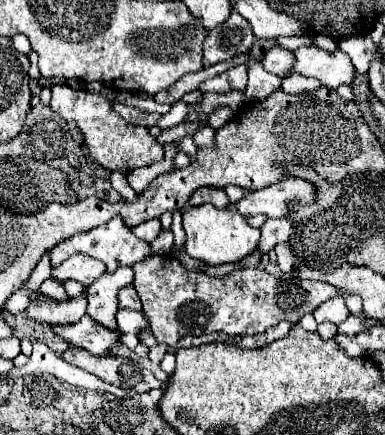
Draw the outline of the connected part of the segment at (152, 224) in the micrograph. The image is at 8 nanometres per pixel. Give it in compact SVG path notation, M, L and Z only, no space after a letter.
M148 220L148 222L132 228L132 232L134 232L138 238L142 238L144 242L152 242L152 240L162 232L162 226L160 226L158 220Z

